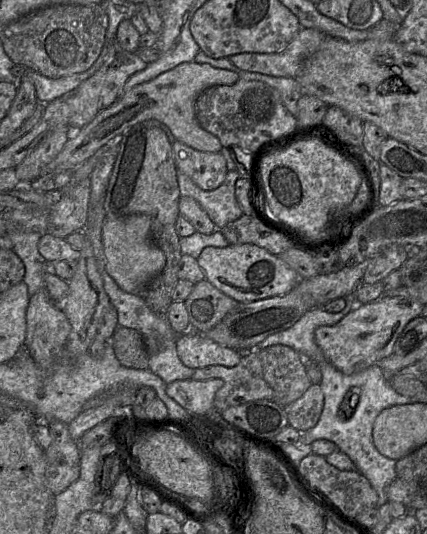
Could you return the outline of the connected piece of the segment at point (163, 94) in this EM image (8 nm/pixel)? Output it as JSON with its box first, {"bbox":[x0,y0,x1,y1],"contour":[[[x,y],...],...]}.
{"bbox":[39,61,238,176],"contour":[[[195,61],[181,63],[150,81],[134,86],[128,92],[123,93],[114,104],[100,111],[90,123],[72,132],[61,152],[43,167],[39,176],[75,170],[109,140],[123,134],[134,125],[151,119],[166,125],[177,141],[195,150],[220,152],[223,146],[219,139],[199,124],[195,113],[195,103],[201,92],[207,88],[217,85],[233,85],[238,79],[236,72],[214,68],[209,64]]]}

